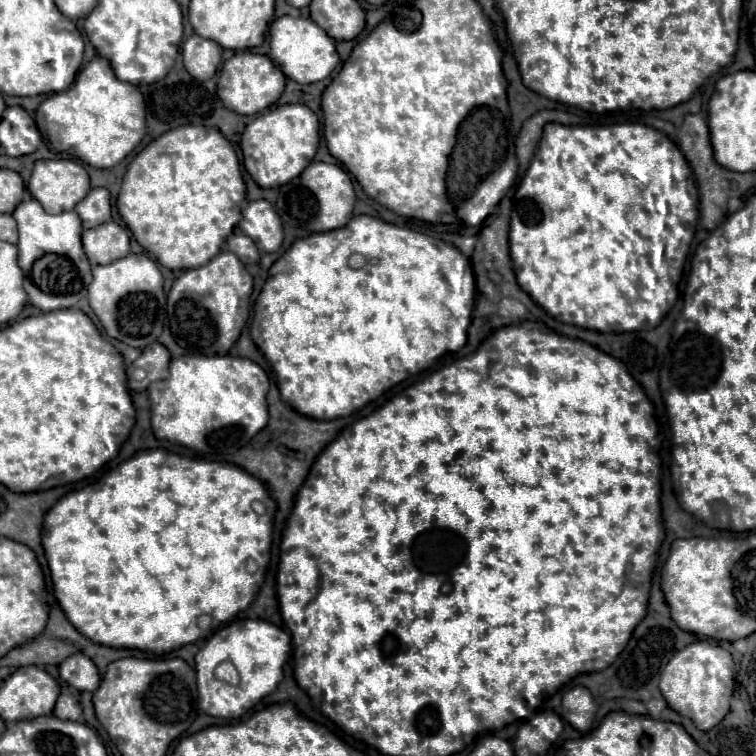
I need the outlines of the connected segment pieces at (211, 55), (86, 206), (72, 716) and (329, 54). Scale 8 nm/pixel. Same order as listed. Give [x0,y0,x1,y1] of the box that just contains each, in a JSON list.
[[181,34,223,82],[75,188,111,228],[53,694,83,722],[269,16,339,84]]

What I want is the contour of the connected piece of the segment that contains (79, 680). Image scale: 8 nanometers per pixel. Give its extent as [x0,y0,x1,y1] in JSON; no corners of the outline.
[59,654,99,692]

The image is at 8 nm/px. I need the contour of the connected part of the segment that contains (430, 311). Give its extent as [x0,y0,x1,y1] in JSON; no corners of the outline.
[255,216,476,420]

